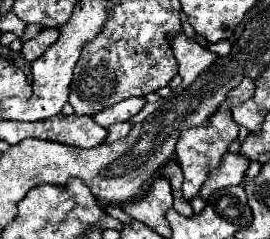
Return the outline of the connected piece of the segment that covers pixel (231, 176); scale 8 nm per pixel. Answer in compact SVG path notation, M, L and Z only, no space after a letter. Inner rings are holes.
M226 154L224 162L220 168L216 168L210 178L206 180L206 184L200 190L200 198L208 200L208 196L220 188L228 188L228 186L238 186L244 178L244 172L248 170L248 160L242 158L240 154Z

